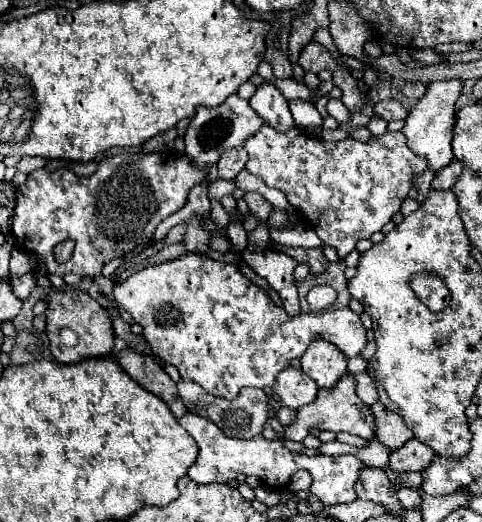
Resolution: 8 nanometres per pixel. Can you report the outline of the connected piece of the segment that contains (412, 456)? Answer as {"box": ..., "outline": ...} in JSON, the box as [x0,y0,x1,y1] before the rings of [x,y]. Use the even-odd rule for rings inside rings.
{"box":[388,438,434,474],"outline":[[[412,438],[402,448],[398,448],[396,452],[390,454],[388,468],[398,474],[422,472],[432,462],[432,458],[434,458],[432,450],[428,450],[428,446],[424,446],[422,442],[416,442],[416,438]]]}

